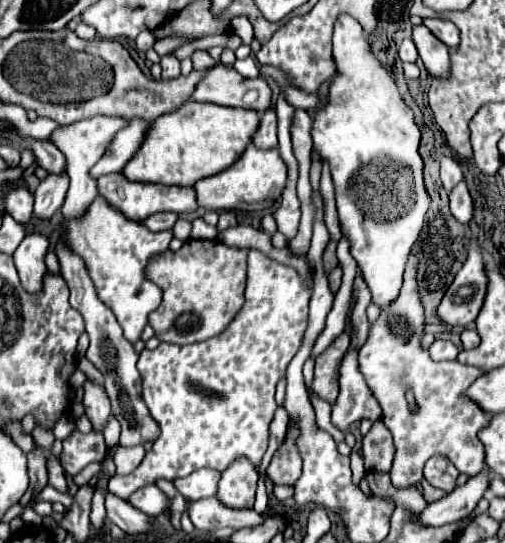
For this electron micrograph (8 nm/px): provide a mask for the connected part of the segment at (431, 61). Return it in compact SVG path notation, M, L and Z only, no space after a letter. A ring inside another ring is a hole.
M418 25L412 29L412 39L416 43L420 59L424 61L424 67L428 69L428 73L432 77L446 77L446 71L450 69L450 57L448 57L446 45L438 41L424 25Z

